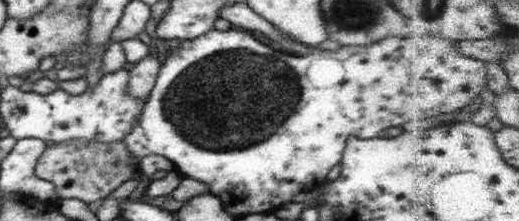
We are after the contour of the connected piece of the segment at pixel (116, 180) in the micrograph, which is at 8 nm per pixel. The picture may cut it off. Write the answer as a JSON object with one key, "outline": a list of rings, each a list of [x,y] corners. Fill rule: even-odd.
{"outline":[[[76,140],[56,142],[42,152],[35,167],[39,178],[53,184],[57,198],[75,198],[87,205],[106,199],[117,187],[130,180],[133,172],[133,160],[123,140],[108,143],[94,141],[90,147]]]}

